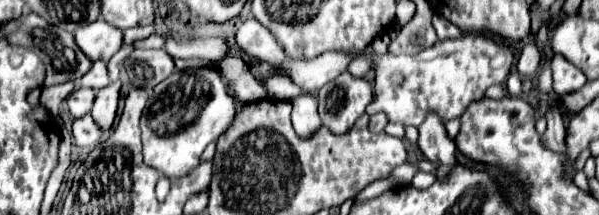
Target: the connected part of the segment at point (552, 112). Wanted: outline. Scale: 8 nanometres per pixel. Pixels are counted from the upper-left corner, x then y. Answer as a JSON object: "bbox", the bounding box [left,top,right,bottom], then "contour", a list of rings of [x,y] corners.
{"bbox":[541,107,567,155],"contour":[[[551,107],[547,113],[547,131],[541,137],[541,143],[545,149],[559,153],[559,155],[567,155],[567,147],[565,147],[565,127],[563,127],[563,119],[561,119],[561,111],[559,107]]]}

